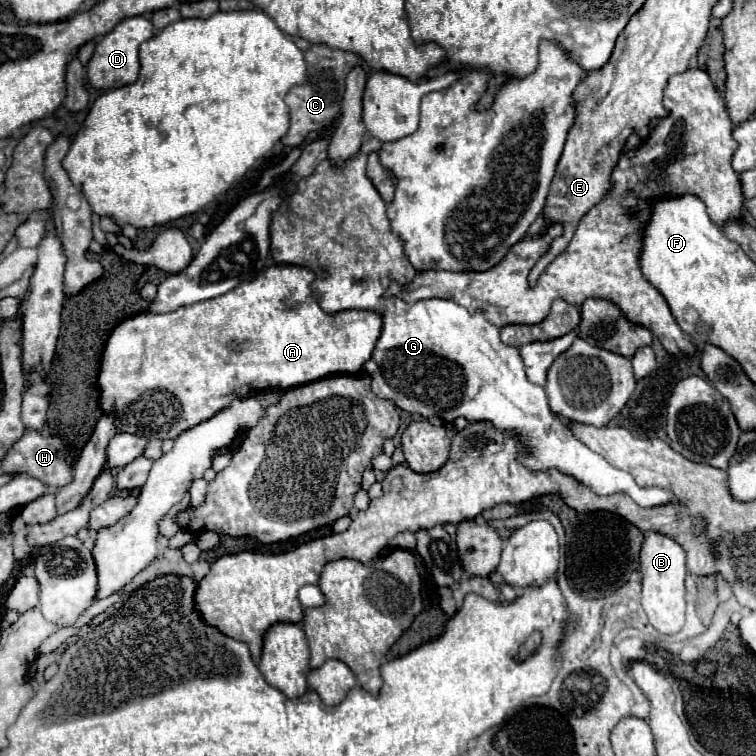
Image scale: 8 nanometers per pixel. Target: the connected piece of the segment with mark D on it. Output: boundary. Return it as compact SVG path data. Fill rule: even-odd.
M134 16L124 18L112 32L102 36L102 40L96 44L94 56L88 64L88 82L98 90L110 90L116 86L126 86L136 82L140 64L138 64L138 46L154 36L154 26L148 16Z

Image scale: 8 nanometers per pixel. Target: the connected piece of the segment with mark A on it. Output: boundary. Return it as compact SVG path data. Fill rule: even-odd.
M270 266L266 268L256 280L250 282L242 282L240 286L236 286L234 290L204 300L204 302L196 302L190 306L180 306L172 312L164 312L164 314L154 314L150 310L146 312L138 312L134 316L124 318L120 324L114 326L114 330L110 332L106 344L104 344L104 352L102 352L102 362L100 362L100 372L98 372L98 380L96 386L100 390L100 398L98 398L98 406L102 408L102 412L112 414L116 412L116 430L118 432L130 432L130 434L140 434L146 438L176 438L180 436L184 430L196 426L196 422L202 422L204 418L210 418L212 414L216 414L216 410L222 410L224 406L228 406L228 402L232 402L234 394L248 394L250 388L252 390L288 390L294 386L302 386L320 378L326 378L330 374L338 374L338 372L348 372L352 374L354 370L360 370L364 366L364 362L370 358L376 340L380 338L380 330L382 330L382 318L376 312L368 312L368 310L346 310L346 312L338 312L338 314L326 314L316 298L312 296L312 280L314 280L314 272L310 268L300 268L300 266ZM240 340L246 344L240 344L240 354L238 352L230 352L226 350L226 344Z

